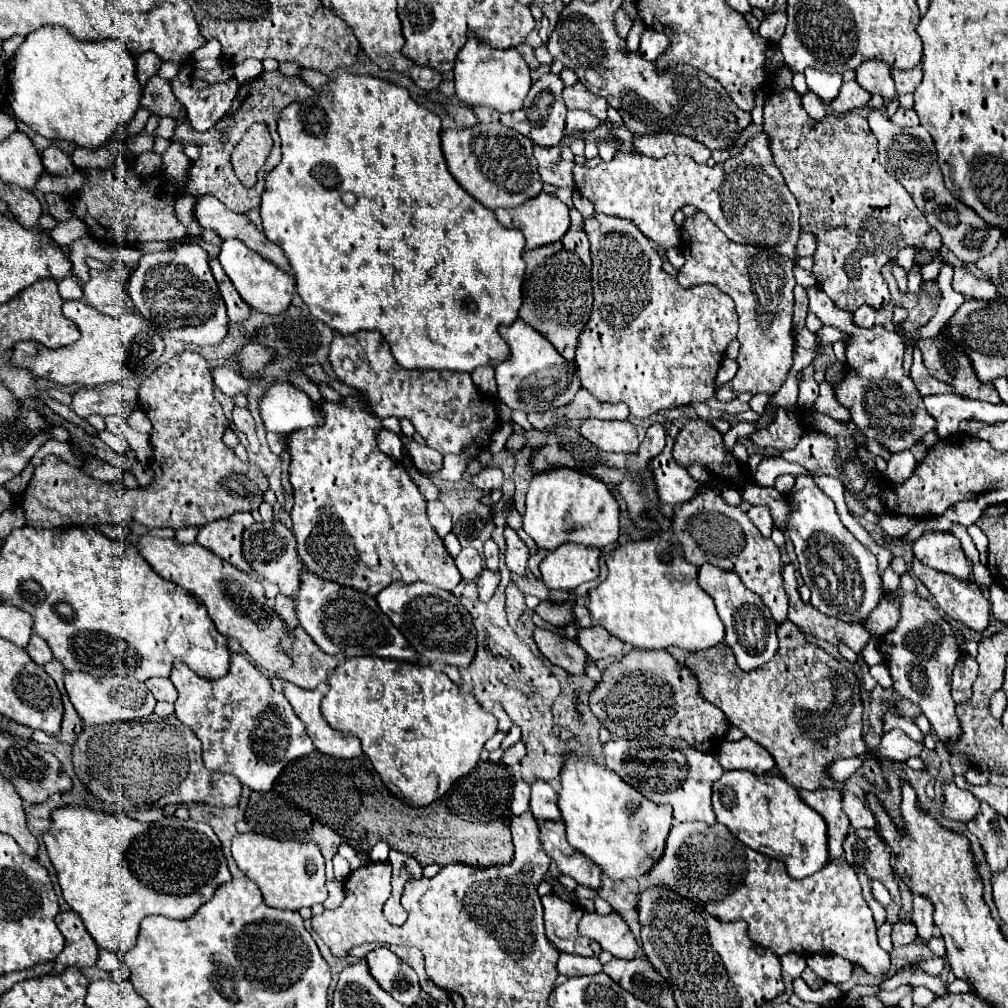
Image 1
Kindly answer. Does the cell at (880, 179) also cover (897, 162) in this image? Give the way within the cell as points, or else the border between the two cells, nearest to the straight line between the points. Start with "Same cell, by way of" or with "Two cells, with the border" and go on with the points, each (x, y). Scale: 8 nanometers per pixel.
Two cells, with the border (867, 118), (869, 127), (878, 141), (881, 165), (898, 179), (898, 182), (913, 198), (915, 205), (923, 213), (924, 218), (940, 233)

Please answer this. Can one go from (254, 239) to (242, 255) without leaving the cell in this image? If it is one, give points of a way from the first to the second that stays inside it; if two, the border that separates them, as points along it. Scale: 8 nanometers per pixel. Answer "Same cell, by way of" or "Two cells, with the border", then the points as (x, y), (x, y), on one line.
Two cells, with the border (222, 240), (240, 239), (249, 249), (256, 251), (261, 257), (268, 259), (271, 263), (275, 263), (283, 271), (292, 274)

